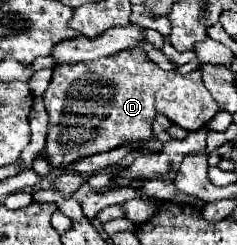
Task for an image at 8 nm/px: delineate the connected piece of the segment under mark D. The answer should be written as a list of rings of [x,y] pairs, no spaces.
[[[140,47],[123,49],[99,61],[61,65],[53,71],[53,81],[43,101],[49,115],[45,155],[53,169],[111,151],[123,143],[149,139],[151,123],[157,115],[165,115],[185,131],[197,131],[219,111],[201,81],[199,69],[187,73],[187,77],[177,71],[163,71]]]

